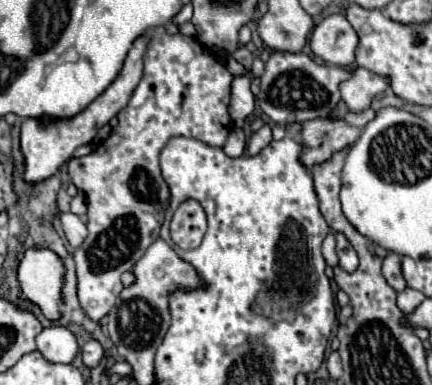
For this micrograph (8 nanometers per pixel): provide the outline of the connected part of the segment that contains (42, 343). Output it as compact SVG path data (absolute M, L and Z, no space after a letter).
M50 325L36 337L38 351L50 363L72 363L78 353L78 343L72 331L62 325Z

